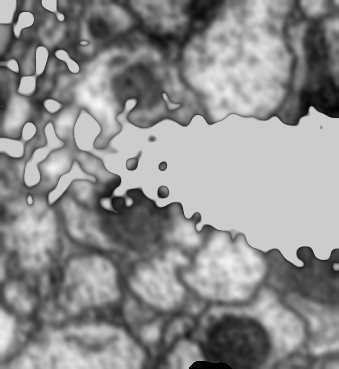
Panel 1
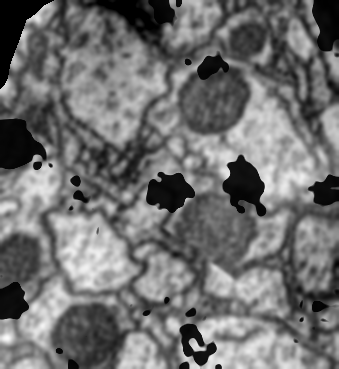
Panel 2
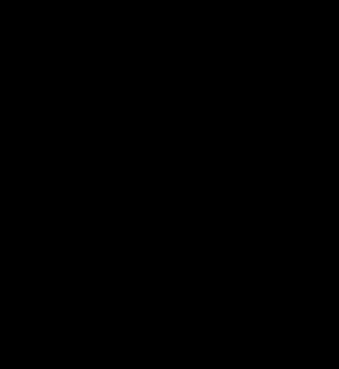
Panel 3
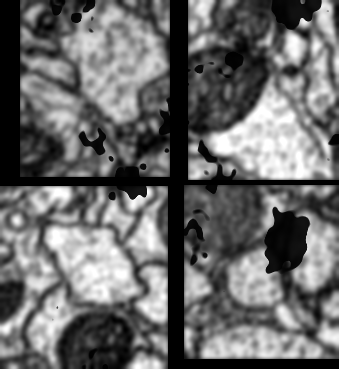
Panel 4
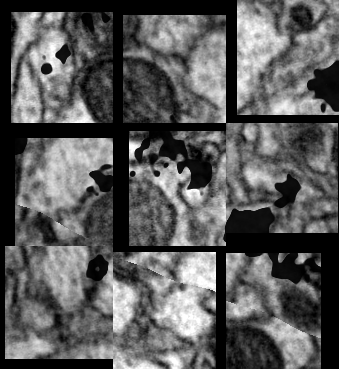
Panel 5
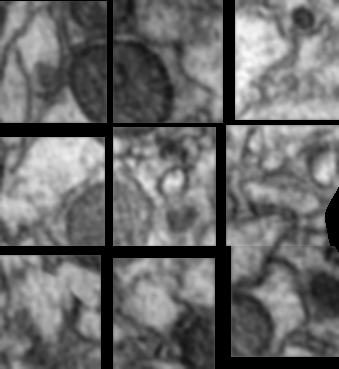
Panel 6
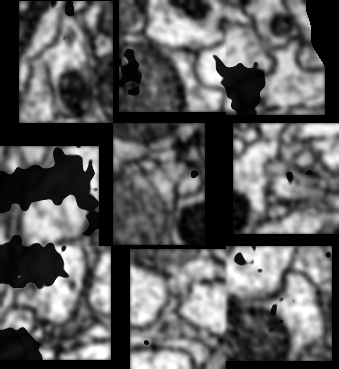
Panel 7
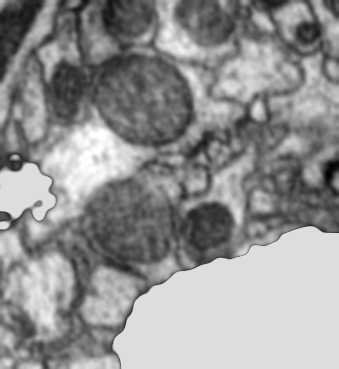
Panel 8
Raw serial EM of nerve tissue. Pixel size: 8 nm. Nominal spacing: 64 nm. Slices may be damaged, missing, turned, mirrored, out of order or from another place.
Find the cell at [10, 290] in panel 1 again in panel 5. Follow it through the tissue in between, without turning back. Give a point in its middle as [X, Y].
[40, 317]

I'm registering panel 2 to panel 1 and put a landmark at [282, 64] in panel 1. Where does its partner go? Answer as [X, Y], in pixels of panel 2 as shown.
[69, 75]

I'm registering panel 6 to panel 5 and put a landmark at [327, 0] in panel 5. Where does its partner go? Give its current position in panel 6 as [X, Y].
[330, 2]

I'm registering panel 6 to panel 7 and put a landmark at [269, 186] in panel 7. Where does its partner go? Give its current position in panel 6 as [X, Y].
[234, 192]

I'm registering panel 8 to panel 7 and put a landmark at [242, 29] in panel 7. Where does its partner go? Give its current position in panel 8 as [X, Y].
[270, 36]

